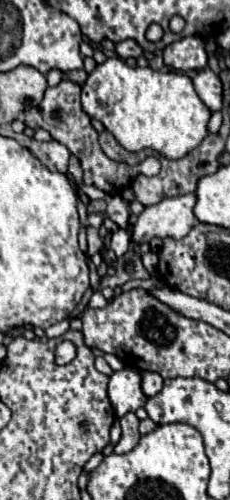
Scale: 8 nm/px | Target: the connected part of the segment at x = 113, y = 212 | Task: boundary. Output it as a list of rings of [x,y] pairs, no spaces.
[[[108,195],[108,197],[106,197],[106,203],[108,203],[106,215],[108,215],[120,229],[126,229],[126,227],[128,227],[128,221],[130,221],[130,205],[128,205],[126,201],[122,201],[120,195]]]

